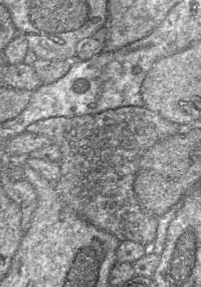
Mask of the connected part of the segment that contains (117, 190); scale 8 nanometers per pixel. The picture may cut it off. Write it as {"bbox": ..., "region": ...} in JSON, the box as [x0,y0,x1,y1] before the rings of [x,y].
{"bbox":[26,106,180,247],"region":[[[125,106],[75,117],[51,117],[31,123],[26,128],[26,132],[44,135],[60,148],[60,178],[55,183],[55,190],[66,205],[96,228],[115,235],[120,242],[131,240],[146,247],[155,239],[159,217],[144,213],[135,195],[134,183],[139,161],[156,143],[179,134],[179,130],[180,125],[146,106]]]}

